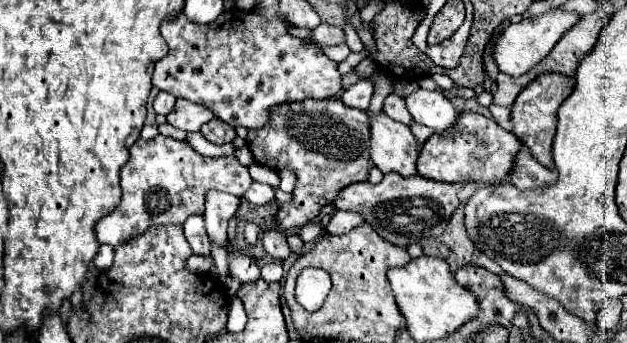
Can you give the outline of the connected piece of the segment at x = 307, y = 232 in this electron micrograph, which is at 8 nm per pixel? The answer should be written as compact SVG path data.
M308 222L306 226L302 226L300 228L300 238L304 240L304 242L312 242L312 240L316 240L318 236L320 236L320 232L322 232L322 228L320 228L320 224L318 222Z

